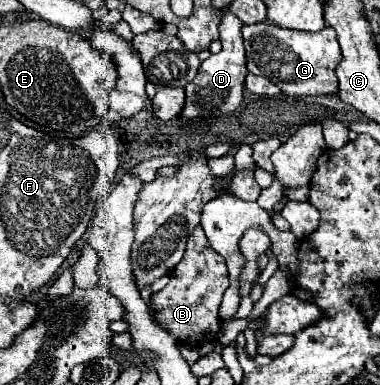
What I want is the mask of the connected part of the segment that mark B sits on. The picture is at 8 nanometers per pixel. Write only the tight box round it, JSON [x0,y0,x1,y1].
[150,226,228,346]

